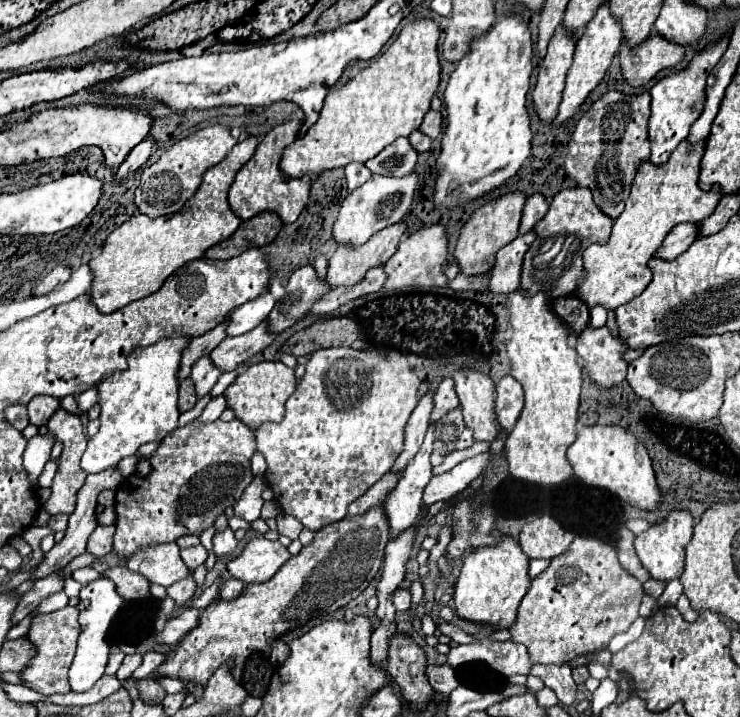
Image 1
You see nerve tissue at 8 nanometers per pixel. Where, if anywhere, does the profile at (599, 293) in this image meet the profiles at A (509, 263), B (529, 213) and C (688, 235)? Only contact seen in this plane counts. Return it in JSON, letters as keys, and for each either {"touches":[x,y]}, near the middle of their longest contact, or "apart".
{"A":"apart","B":"apart","C":{"touches":[671,229]}}

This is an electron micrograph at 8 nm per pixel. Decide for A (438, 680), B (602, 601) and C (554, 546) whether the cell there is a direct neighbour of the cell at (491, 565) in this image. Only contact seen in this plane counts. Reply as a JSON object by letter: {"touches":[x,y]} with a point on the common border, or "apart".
{"A":"apart","B":{"touches":[519,605]},"C":{"touches":[521,548]}}

